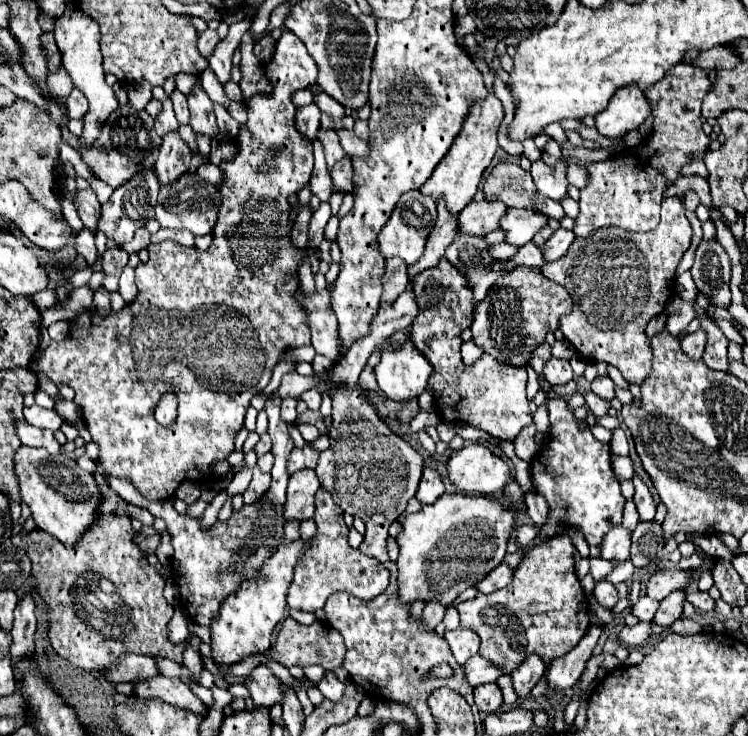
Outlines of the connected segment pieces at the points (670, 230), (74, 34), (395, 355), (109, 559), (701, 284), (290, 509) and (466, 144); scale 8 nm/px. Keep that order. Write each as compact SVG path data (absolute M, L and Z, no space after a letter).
M670 196L662 200L662 220L652 232L634 234L620 228L600 228L592 232L588 238L576 238L564 258L544 264L540 272L564 286L572 298L572 312L560 318L560 330L564 338L576 348L576 352L590 362L606 362L616 366L626 382L642 384L652 366L652 348L646 336L646 324L652 316L664 312L668 298L674 294L674 276L676 268L690 248L692 228L684 216L682 202L678 196Z
M68 8L58 20L56 20L56 44L60 48L62 54L62 66L66 68L66 72L72 76L72 82L78 90L84 92L84 96L90 102L90 110L84 116L84 132L80 136L80 148L94 148L100 130L104 126L104 122L108 120L108 116L118 108L118 100L112 92L112 88L104 82L104 70L102 70L102 54L100 54L100 32L96 22L92 22L92 18L88 18L86 14L82 14L76 8Z
M408 340L398 350L384 352L374 372L380 390L388 400L406 402L424 392L432 366Z
M92 472L92 476L104 502L98 506L90 530L74 546L62 546L42 530L12 538L32 560L30 586L46 602L50 644L56 654L82 670L100 670L128 652L158 654L182 662L186 642L176 646L166 638L166 624L174 610L162 596L164 578L134 544L136 534L126 502L110 490L100 472Z
M716 238L702 240L692 266L696 288L702 294L708 294L716 306L726 308L730 304L730 274L732 264L720 242Z
M300 470L290 476L288 482L288 500L284 504L284 520L310 520L314 514L314 494L320 488L320 482L314 470Z
M488 94L488 98L484 98L482 102L474 102L470 116L468 116L468 122L464 124L464 130L460 132L460 136L452 144L450 152L434 168L432 176L424 182L420 192L424 196L430 196L436 204L440 200L444 200L446 208L452 216L460 214L472 202L472 198L478 190L478 184L482 180L482 174L490 166L490 162L496 154L496 148L498 148L496 136L498 136L498 128L500 128L502 118L504 118L504 110L502 110L502 104L496 96Z

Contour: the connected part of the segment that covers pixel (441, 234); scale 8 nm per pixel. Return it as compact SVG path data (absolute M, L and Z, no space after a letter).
M438 210L438 220L436 220L432 232L428 234L428 242L426 242L424 254L418 258L416 264L408 266L410 282L420 272L438 266L440 258L444 256L444 250L452 244L454 238L456 238L456 218L448 218L448 214L444 214L444 210Z

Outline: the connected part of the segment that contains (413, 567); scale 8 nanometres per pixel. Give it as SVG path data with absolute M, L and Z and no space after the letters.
M442 494L434 504L406 516L398 536L400 556L396 562L400 600L412 604L414 600L430 602L432 598L440 598L440 602L450 606L462 590L500 566L514 528L516 512L488 496Z

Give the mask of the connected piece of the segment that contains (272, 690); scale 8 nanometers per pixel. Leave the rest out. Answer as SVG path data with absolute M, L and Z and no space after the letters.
M258 666L246 682L246 688L252 692L252 700L256 706L266 706L272 708L274 704L282 704L284 700L284 690L282 690L282 680L272 674L270 668Z

